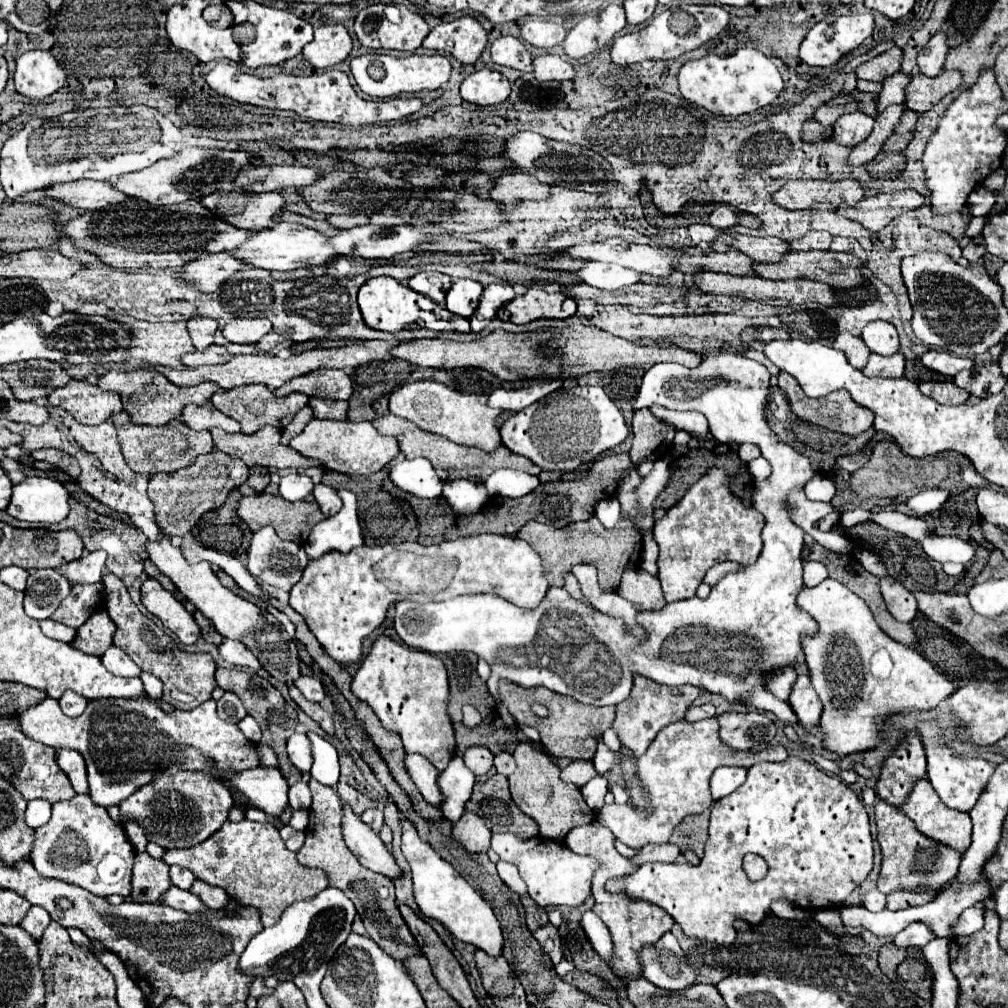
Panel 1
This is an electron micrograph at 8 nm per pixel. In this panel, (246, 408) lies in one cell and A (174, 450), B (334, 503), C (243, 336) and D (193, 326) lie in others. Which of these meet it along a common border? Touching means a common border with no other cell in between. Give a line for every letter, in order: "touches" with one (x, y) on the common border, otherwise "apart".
A: apart
B: apart
C: apart
D: apart

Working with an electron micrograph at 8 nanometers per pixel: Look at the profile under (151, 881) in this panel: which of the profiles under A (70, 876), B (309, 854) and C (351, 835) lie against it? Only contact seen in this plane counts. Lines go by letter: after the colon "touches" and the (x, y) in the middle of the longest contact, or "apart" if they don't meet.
A: touches (132, 874)
B: apart
C: apart

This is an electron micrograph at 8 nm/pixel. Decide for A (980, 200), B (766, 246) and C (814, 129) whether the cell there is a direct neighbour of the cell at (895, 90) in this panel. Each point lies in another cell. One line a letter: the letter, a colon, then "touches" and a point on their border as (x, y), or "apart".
A: apart
B: apart
C: apart

